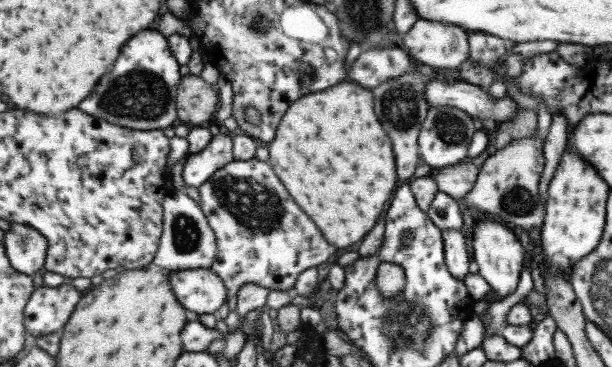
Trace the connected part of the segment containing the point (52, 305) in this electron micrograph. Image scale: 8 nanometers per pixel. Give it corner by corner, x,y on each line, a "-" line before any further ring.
71,284
35,288
26,306
27,332
31,339
64,329
74,314
84,292

